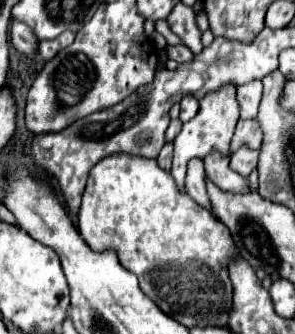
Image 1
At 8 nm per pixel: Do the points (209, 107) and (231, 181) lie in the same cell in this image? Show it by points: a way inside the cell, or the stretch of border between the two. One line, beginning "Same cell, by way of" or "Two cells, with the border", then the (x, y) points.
Two cells, with the border (203, 159), (206, 159), (206, 157), (210, 155), (212, 151), (219, 151), (220, 155), (230, 154)

